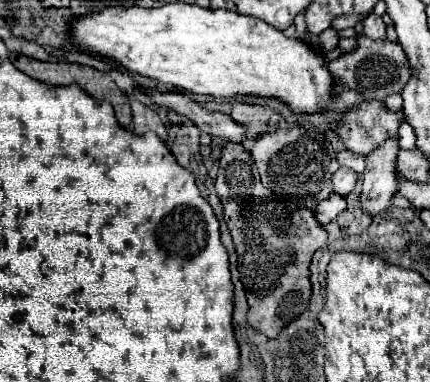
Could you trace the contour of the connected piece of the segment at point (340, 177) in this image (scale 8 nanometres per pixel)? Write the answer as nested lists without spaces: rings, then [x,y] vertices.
[[[339,168],[339,170],[333,174],[331,184],[333,184],[333,192],[335,192],[335,194],[347,198],[347,196],[353,192],[355,184],[357,184],[357,174],[355,174],[353,170],[349,170],[349,168]]]

